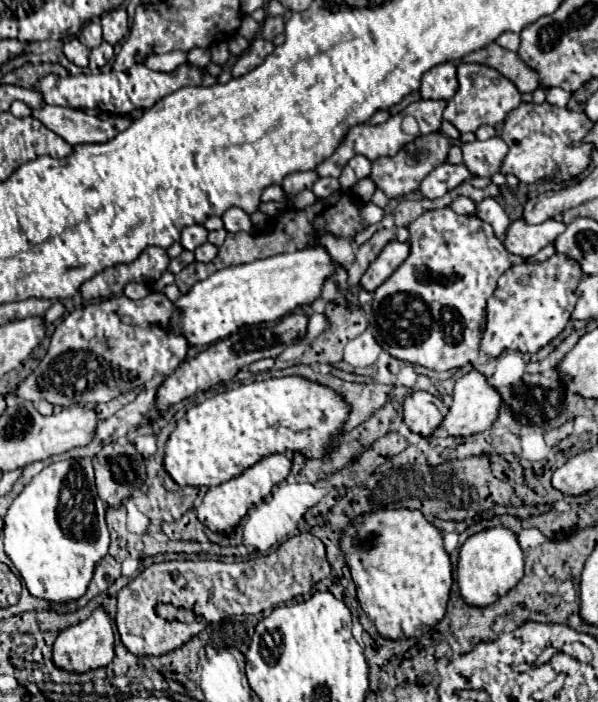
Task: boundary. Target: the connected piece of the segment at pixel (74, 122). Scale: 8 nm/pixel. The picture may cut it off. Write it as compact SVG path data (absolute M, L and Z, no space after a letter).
M48 104L34 108L32 116L72 146L86 142L106 142L130 126L130 118L126 116L110 116L108 120L100 120L98 116L86 114L82 110Z

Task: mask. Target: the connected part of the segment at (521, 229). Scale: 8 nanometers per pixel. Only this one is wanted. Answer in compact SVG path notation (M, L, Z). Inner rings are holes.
M520 216L508 226L504 246L508 252L512 252L516 256L530 258L530 256L538 254L546 244L554 242L562 232L564 232L562 222L546 220L542 224L528 224Z

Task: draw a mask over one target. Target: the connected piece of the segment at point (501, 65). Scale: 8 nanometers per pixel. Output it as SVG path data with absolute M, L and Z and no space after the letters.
M496 42L488 44L482 50L470 52L468 56L464 56L460 62L478 62L484 66L490 66L494 70L498 70L502 76L506 76L520 92L534 92L540 86L538 74L534 70L530 70L516 52L504 50L502 46L498 46Z

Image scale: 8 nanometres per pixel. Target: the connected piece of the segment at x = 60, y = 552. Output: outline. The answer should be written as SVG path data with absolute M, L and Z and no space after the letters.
M82 458L48 464L26 484L20 496L14 498L4 518L4 548L32 596L46 598L50 602L70 602L78 600L86 592L94 566L106 556L110 544L104 522L106 508L108 506L104 506L104 500L96 494L92 460Z

